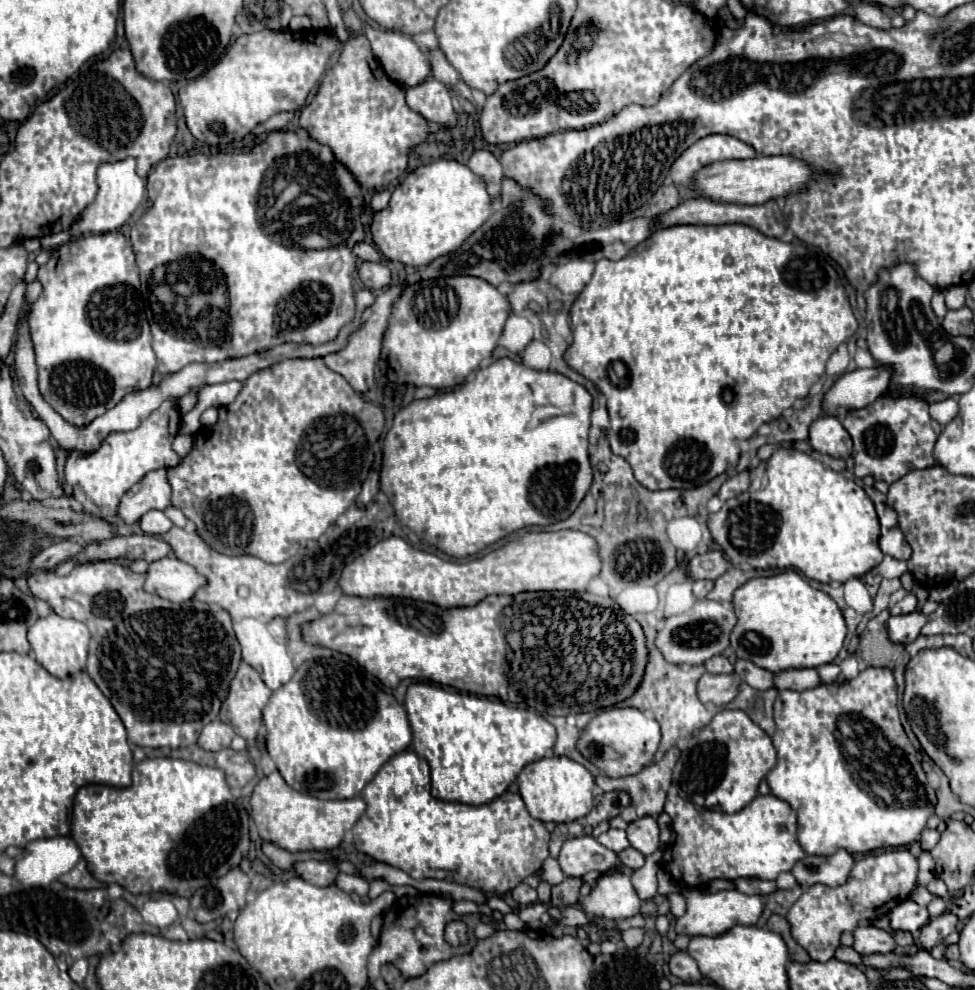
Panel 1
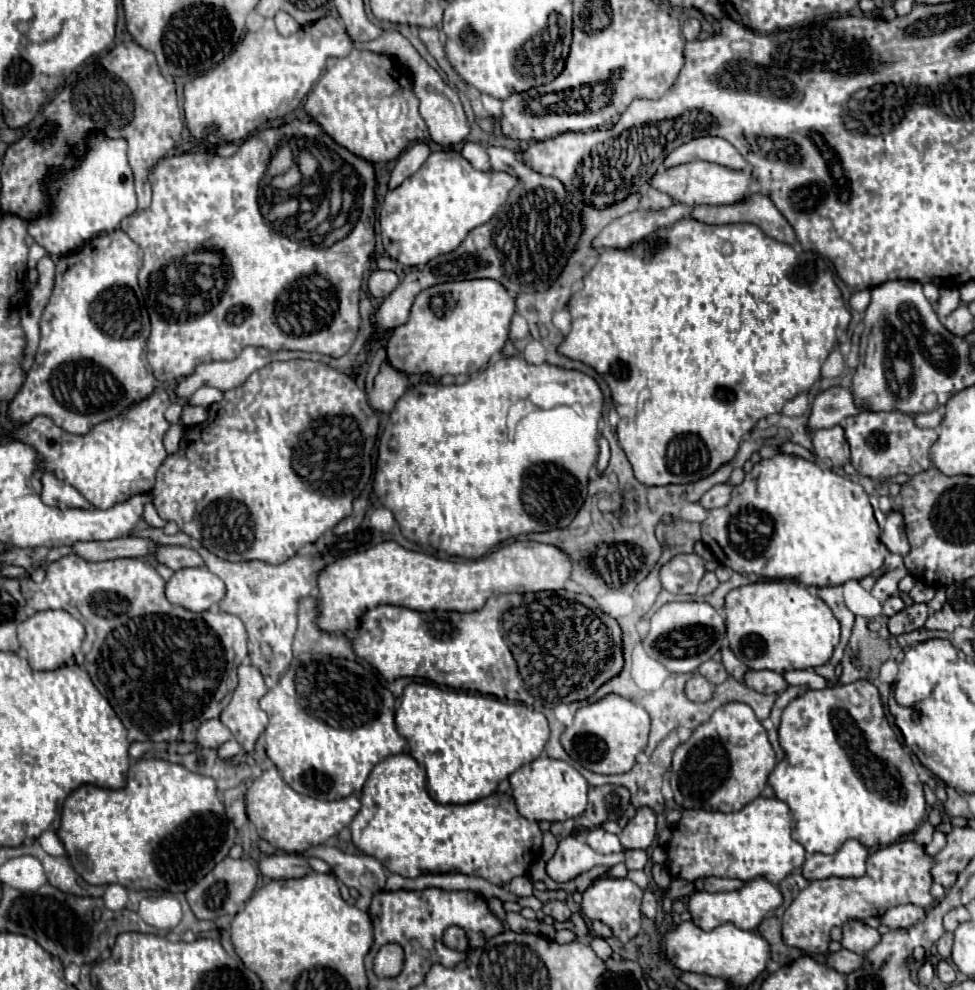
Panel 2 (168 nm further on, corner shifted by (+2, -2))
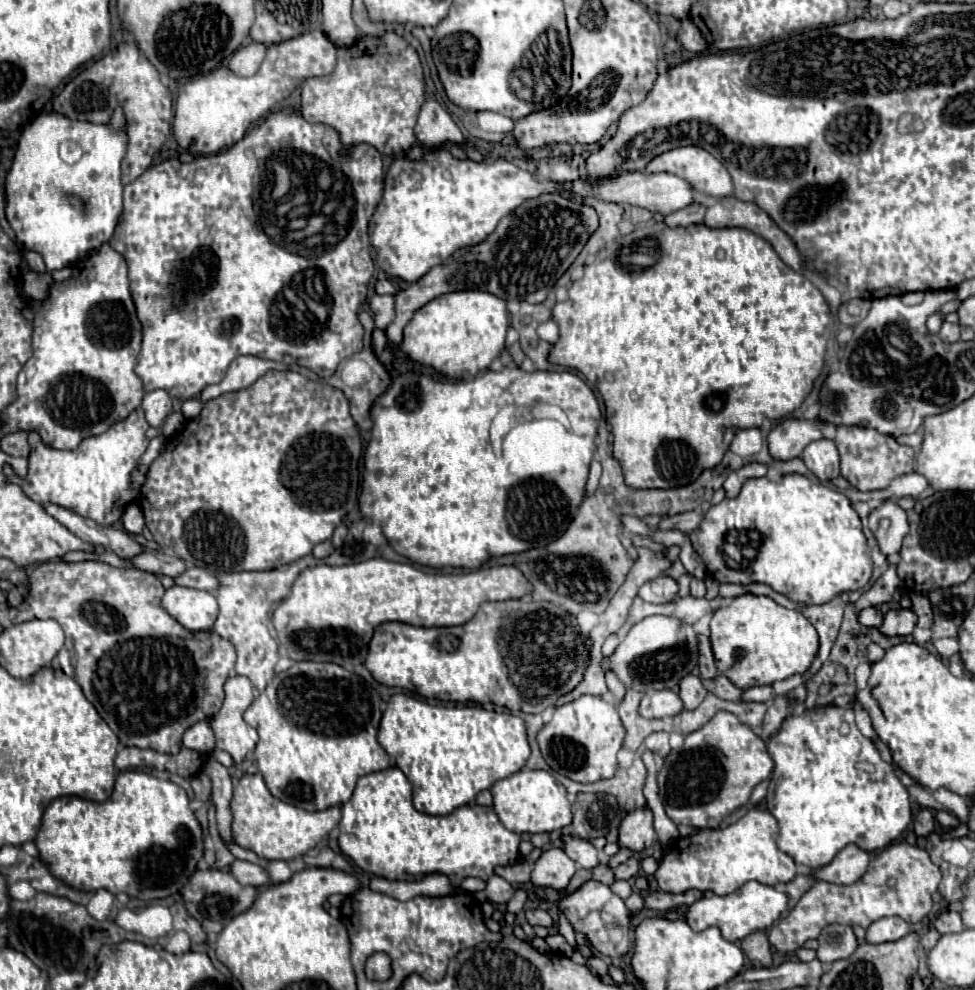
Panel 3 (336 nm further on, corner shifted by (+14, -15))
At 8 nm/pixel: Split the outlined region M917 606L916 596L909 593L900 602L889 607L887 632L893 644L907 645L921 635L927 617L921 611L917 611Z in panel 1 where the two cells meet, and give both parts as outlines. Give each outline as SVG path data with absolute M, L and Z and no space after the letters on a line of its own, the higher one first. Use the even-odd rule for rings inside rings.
M909 593L905 598L902 598L900 602L889 607L889 615L910 614L911 612L917 612L918 600L916 596Z
M921 611L910 614L889 615L887 632L893 644L907 645L921 635L927 617Z

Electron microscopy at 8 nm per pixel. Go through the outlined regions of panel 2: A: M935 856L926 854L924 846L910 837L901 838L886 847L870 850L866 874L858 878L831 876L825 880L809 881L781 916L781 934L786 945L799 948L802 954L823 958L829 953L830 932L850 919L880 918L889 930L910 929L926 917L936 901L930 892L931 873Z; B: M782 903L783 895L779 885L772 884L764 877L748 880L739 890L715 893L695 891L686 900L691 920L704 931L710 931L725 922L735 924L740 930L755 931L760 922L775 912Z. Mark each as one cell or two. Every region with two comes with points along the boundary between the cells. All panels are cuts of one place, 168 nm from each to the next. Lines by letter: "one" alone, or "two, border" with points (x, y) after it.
A: two, border (926, 910), (920, 905), (905, 903), (890, 907), (879, 917)
B: one

